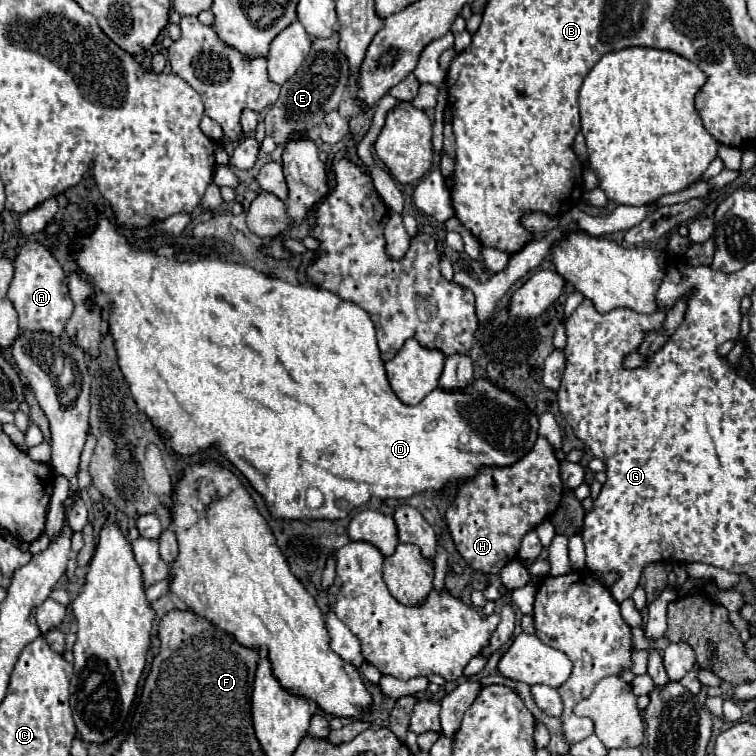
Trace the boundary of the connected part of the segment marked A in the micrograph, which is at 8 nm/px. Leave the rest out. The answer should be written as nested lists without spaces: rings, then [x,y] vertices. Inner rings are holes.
[[[26,242],[20,248],[14,260],[14,278],[8,288],[8,298],[18,312],[20,330],[50,332],[56,338],[62,336],[64,326],[74,310],[74,304],[68,296],[64,270],[40,242]]]

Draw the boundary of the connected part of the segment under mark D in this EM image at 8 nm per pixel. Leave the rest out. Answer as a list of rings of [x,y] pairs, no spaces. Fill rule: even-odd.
[[[96,210],[96,218],[98,220],[96,220],[94,232],[76,234],[74,242],[70,244],[70,256],[78,264],[80,272],[94,286],[94,298],[88,298],[86,306],[88,308],[98,306],[102,310],[102,318],[106,320],[110,334],[114,336],[118,366],[124,374],[126,384],[130,386],[138,412],[142,412],[152,422],[152,426],[156,428],[160,436],[170,434],[168,446],[178,456],[194,456],[198,452],[206,452],[208,448],[216,448],[232,466],[236,466],[246,476],[250,486],[266,500],[266,506],[272,518],[276,520],[310,518],[310,520],[334,522],[334,520],[346,518],[354,508],[366,504],[372,496],[378,496],[382,500],[386,498],[400,500],[400,498],[410,498],[426,490],[442,490],[454,480],[474,476],[480,466],[510,466],[532,450],[538,438],[538,416],[532,414],[522,400],[496,388],[488,380],[482,380],[482,378],[474,380],[474,384],[466,388],[466,392],[472,392],[472,394],[444,392],[436,388],[416,406],[402,404],[386,380],[384,362],[380,358],[380,350],[376,344],[374,324],[370,316],[356,304],[340,300],[336,294],[324,288],[312,288],[302,284],[294,286],[280,278],[258,272],[246,264],[234,264],[220,258],[212,260],[210,254],[216,254],[216,250],[210,250],[210,248],[196,248],[196,252],[204,256],[196,262],[180,260],[178,254],[182,252],[182,248],[174,244],[162,244],[160,248],[138,248],[124,234],[120,234],[118,226],[112,224],[108,216],[104,216],[100,210]],[[308,488],[318,488],[324,494],[322,508],[318,510],[306,508],[304,494]]]

